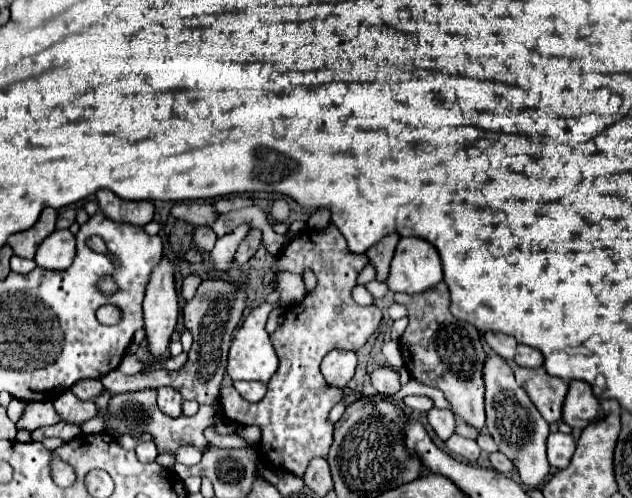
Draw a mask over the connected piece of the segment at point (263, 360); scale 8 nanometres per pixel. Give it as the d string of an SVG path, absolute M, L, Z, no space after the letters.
M280 300L274 304L265 303L258 306L248 318L246 322L238 328L232 346L230 346L230 354L228 354L228 376L232 380L260 380L260 382L268 382L272 378L272 374L278 370L278 356L270 344L270 336L264 330L264 324L268 320L270 310L280 307Z

